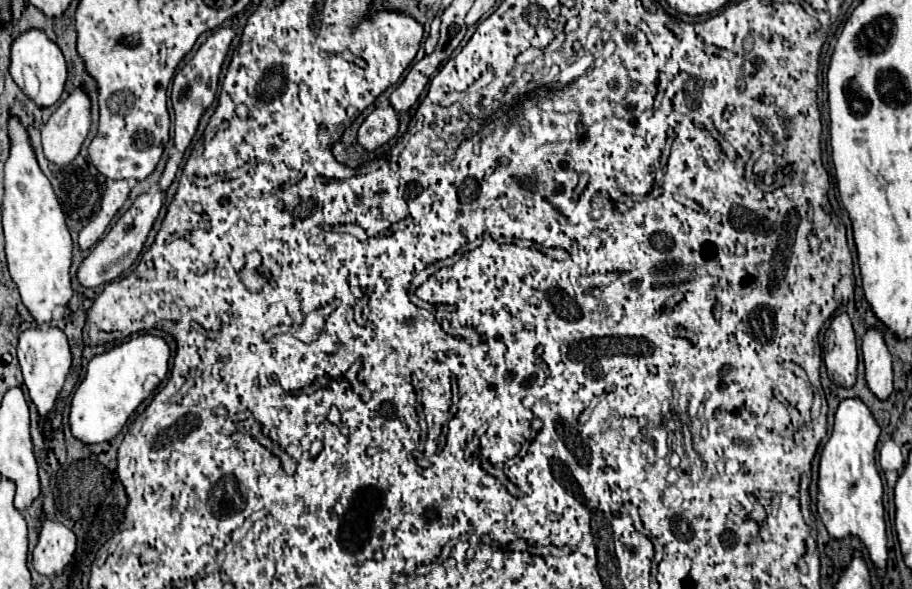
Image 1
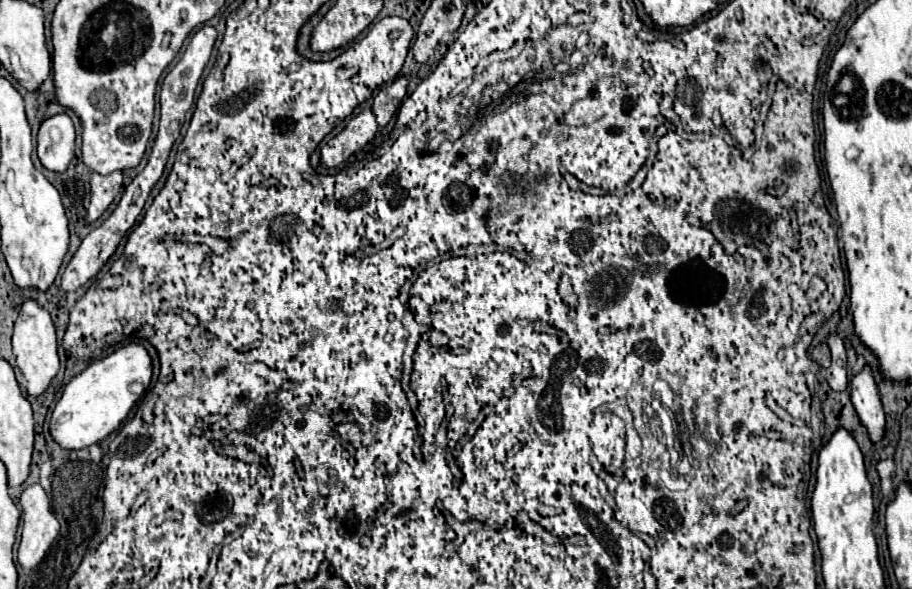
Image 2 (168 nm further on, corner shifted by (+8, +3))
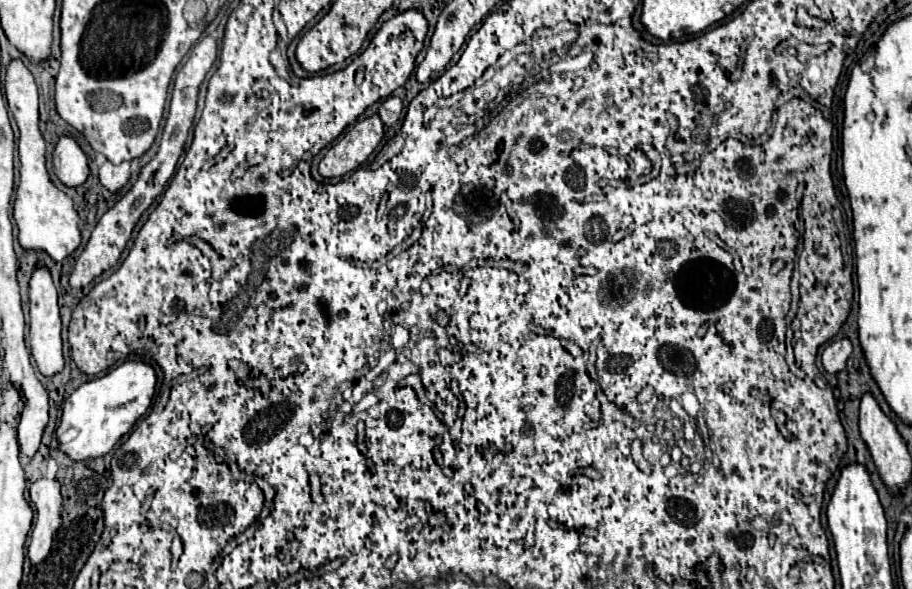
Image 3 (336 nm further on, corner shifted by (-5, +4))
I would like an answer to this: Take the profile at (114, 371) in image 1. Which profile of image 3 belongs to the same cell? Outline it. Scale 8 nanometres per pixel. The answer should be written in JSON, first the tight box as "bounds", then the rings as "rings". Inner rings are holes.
{"bounds":[56,360,156,462],"rings":[[[128,360],[100,378],[92,378],[74,390],[62,406],[60,426],[56,430],[60,450],[74,462],[84,462],[90,458],[102,458],[108,454],[116,442],[130,432],[140,416],[152,404],[156,388],[156,372],[146,362]]]}

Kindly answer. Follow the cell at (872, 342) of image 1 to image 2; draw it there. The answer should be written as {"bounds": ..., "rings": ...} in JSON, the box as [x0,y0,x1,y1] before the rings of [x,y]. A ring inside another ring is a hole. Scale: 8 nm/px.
{"bounds":[849,365,885,441],"rings":[[[865,365],[857,375],[853,375],[849,391],[851,391],[851,401],[859,413],[859,419],[871,435],[871,441],[879,441],[883,437],[885,415],[871,365]]]}

